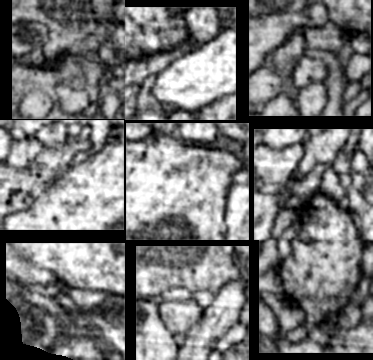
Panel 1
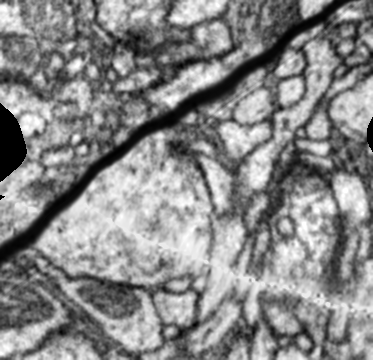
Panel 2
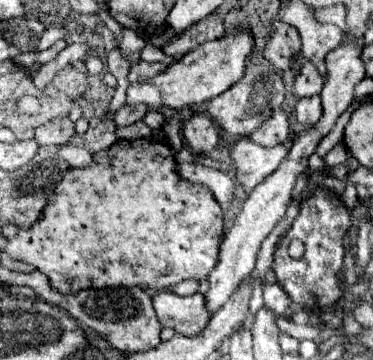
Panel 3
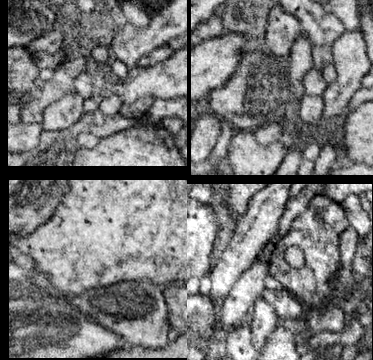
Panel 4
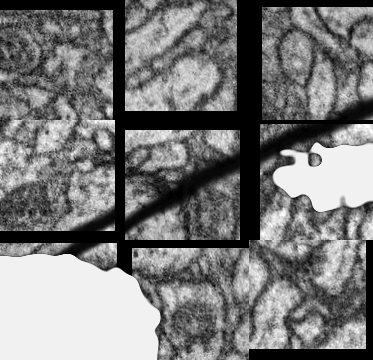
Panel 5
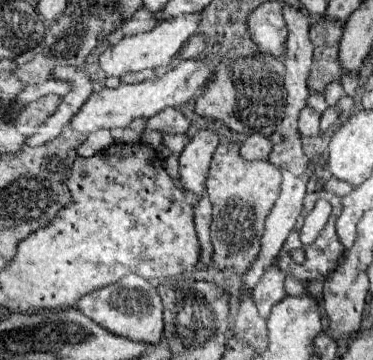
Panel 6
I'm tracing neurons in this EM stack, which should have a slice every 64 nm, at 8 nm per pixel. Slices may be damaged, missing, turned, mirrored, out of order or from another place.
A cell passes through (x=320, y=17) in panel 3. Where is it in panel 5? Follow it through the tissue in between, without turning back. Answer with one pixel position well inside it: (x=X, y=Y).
(x=367, y=38)

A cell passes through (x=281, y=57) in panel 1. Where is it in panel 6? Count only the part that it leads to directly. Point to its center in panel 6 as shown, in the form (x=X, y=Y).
(x=266, y=26)

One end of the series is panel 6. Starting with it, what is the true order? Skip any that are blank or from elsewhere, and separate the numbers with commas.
6, 5, 4, 3, 2, 1

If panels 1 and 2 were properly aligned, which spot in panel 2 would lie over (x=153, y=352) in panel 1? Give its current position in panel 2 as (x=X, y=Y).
(x=144, y=342)

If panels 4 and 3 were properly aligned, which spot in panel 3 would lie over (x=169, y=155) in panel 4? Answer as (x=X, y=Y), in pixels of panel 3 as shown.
(x=161, y=170)

